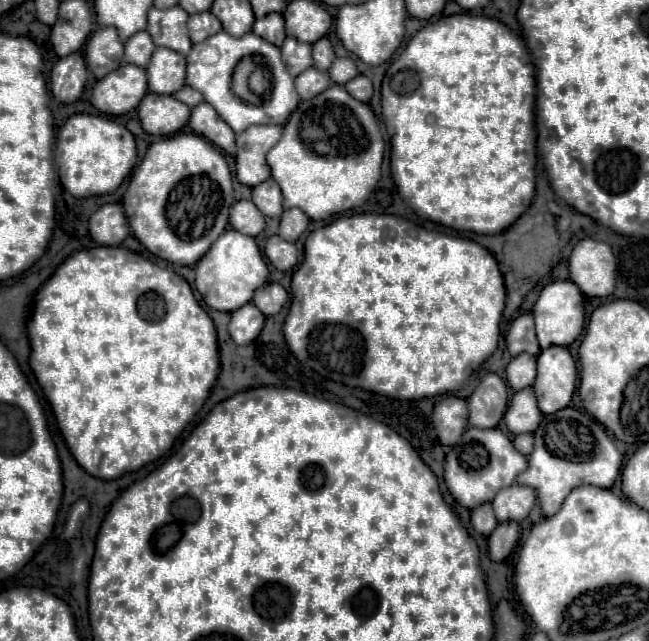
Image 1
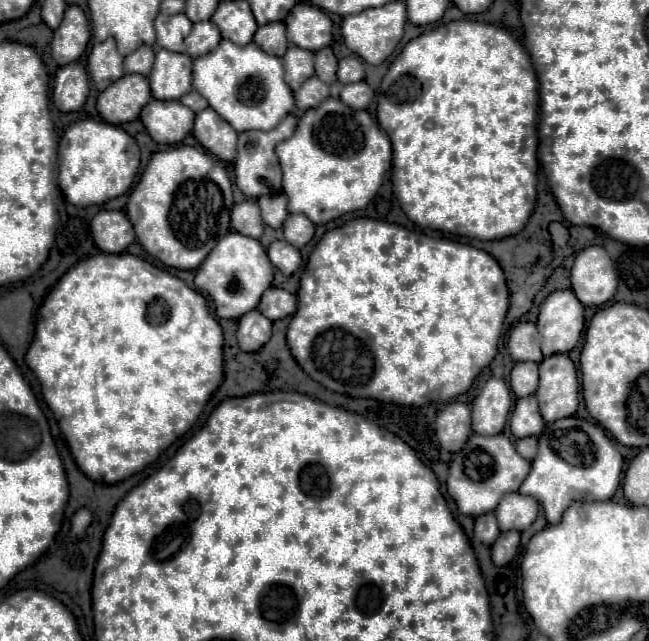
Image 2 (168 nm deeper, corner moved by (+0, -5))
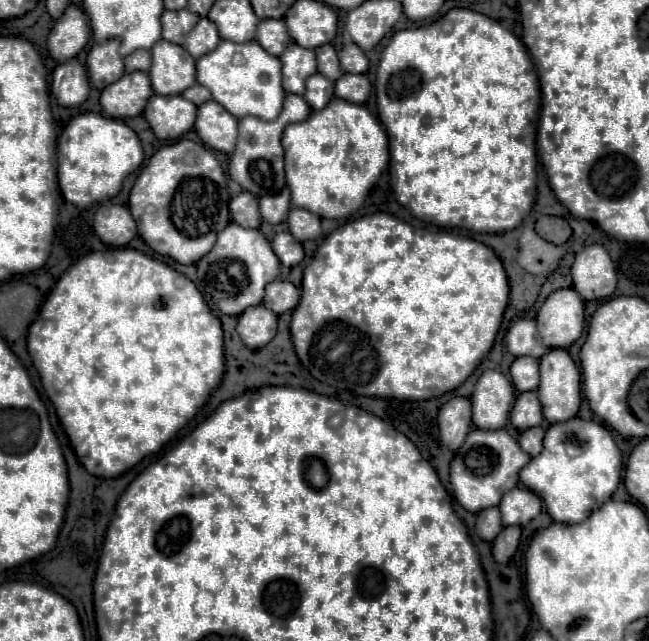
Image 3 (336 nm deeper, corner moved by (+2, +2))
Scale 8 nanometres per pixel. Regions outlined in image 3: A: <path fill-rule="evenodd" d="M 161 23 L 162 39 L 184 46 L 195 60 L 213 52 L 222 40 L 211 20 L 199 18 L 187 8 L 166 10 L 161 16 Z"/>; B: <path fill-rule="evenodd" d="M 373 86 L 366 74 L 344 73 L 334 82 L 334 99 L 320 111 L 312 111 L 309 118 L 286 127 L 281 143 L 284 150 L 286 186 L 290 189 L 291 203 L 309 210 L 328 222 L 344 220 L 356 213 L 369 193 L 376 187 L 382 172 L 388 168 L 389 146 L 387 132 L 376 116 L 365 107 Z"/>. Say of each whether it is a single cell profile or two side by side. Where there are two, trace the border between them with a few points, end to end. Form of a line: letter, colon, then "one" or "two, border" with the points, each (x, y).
A: two, border (200, 18), (184, 37), (184, 45)
B: two, border (334, 96), (336, 95), (350, 103), (363, 104)

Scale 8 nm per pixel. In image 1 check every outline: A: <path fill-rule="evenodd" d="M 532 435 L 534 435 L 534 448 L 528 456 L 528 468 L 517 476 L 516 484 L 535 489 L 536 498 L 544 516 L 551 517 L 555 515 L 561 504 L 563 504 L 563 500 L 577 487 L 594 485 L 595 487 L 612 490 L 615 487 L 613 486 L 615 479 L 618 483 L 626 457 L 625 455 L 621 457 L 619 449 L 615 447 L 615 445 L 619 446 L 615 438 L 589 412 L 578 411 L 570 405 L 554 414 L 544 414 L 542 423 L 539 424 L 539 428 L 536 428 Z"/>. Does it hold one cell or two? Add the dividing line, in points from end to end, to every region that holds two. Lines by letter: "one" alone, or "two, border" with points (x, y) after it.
A: one

